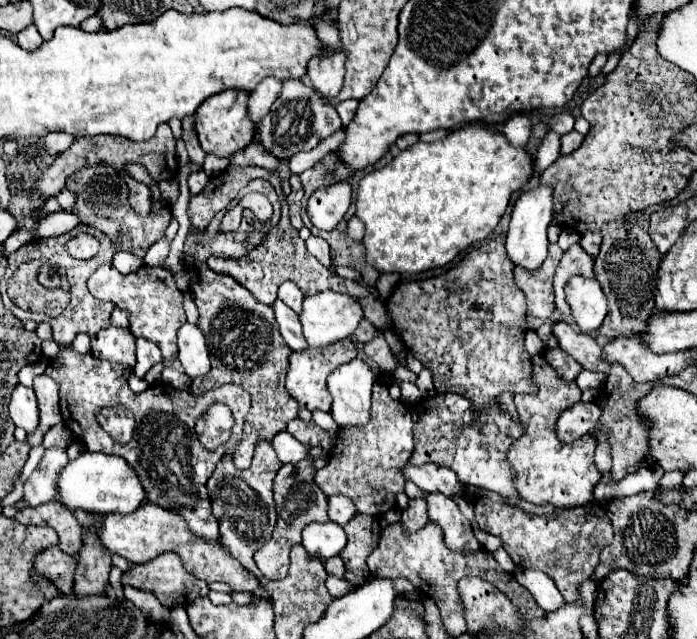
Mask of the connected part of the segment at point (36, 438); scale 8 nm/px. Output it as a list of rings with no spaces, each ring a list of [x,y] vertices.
[[[41,374],[41,376],[37,376],[33,380],[33,390],[35,390],[35,396],[39,400],[41,420],[39,420],[39,432],[33,432],[31,436],[27,436],[27,444],[31,448],[41,446],[47,428],[51,428],[51,424],[59,424],[61,422],[59,386],[55,384],[55,380],[51,376],[47,376],[47,374]]]

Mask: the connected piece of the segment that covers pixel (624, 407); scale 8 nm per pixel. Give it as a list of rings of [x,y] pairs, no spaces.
[[[611,364],[611,372],[607,376],[607,382],[601,390],[601,398],[603,398],[603,416],[599,426],[607,426],[609,428],[609,442],[611,442],[611,456],[613,456],[613,466],[609,470],[609,478],[613,482],[623,480],[627,474],[633,474],[635,470],[647,466],[655,466],[655,458],[651,456],[651,446],[649,446],[649,432],[651,426],[647,424],[647,420],[643,420],[639,416],[637,404],[643,396],[647,396],[651,392],[655,384],[639,384],[635,382],[629,372],[621,366],[621,364]]]

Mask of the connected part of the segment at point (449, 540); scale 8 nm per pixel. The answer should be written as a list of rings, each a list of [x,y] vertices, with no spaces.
[[[429,494],[427,504],[429,504],[429,518],[443,528],[447,548],[455,552],[481,550],[481,544],[477,542],[471,530],[471,522],[461,514],[453,498],[441,496],[441,494]]]

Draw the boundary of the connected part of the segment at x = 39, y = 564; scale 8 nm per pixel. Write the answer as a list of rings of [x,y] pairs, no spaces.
[[[49,548],[47,552],[41,552],[35,558],[35,568],[43,572],[43,576],[51,578],[61,594],[71,594],[73,582],[75,582],[75,570],[77,570],[77,558],[71,554],[61,552],[61,548]]]

